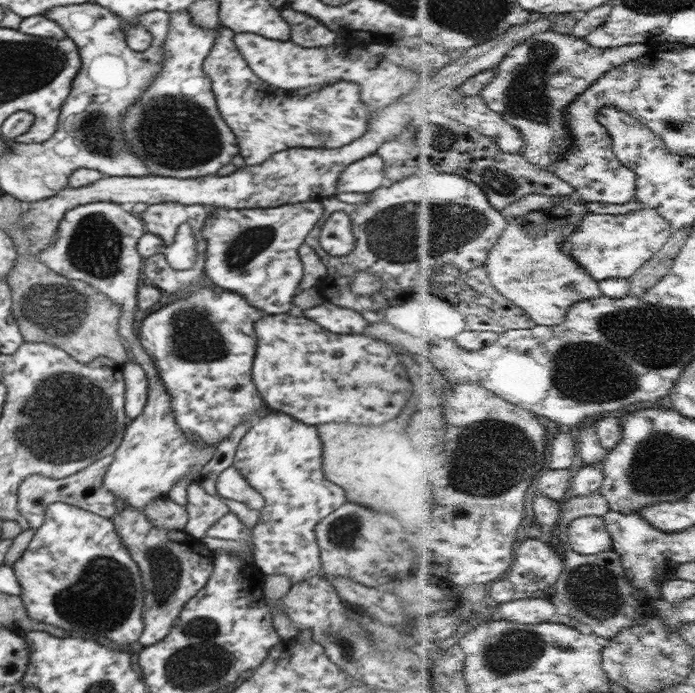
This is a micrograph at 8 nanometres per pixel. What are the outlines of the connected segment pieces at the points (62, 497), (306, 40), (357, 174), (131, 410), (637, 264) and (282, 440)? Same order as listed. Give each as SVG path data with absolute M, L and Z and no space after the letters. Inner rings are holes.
M113 454L103 456L90 466L62 479L42 476L42 474L30 474L30 477L26 477L18 488L17 509L19 515L28 521L29 528L37 529L42 526L47 506L52 503L66 503L83 508L98 516L111 518L117 513L114 505L117 498L113 495L113 492L104 489L104 476L106 476L106 469L113 460Z
M291 9L281 12L282 18L290 25L290 41L304 48L332 45L339 35L325 24L304 13Z
M377 153L365 156L340 172L335 194L341 192L370 193L389 183L384 172L384 161Z
M129 361L123 369L125 381L125 414L134 420L142 414L148 398L148 379L144 369L137 363Z
M652 207L620 215L591 212L567 240L563 249L575 256L599 281L608 278L631 279L642 265L660 254L673 231L674 225Z
M271 411L246 431L233 466L265 500L258 524L253 526L255 566L265 577L288 578L292 585L321 574L315 526L346 502L346 494L322 474L322 442L318 430Z

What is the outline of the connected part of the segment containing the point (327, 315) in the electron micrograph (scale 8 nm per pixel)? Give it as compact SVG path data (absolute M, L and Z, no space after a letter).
M328 300L314 308L306 309L304 316L334 334L361 334L368 324L361 313L332 304Z

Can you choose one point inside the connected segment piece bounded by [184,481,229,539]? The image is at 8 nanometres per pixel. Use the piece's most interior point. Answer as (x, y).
(204, 510)

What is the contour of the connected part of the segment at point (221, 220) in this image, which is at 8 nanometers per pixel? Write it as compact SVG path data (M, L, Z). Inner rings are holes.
M320 201L283 204L276 208L213 207L205 218L201 232L206 241L204 270L209 283L241 294L251 305L268 315L288 313L296 303L299 284L303 279L299 248L322 213L323 206Z

